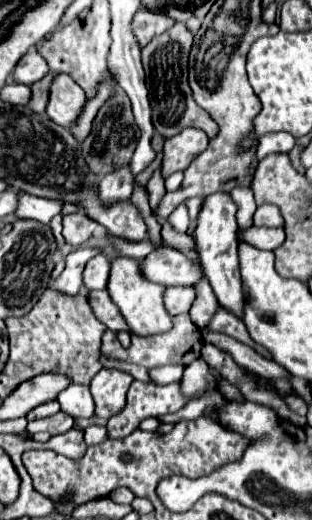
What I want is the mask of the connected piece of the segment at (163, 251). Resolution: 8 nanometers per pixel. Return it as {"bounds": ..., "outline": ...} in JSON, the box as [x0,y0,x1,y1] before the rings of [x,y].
{"bounds":[131,181,201,287],"outline":[[[135,181],[135,191],[131,195],[131,201],[139,207],[145,223],[147,223],[147,235],[149,241],[155,245],[155,249],[141,261],[141,273],[147,281],[159,283],[163,287],[169,285],[195,285],[201,279],[201,269],[197,265],[191,265],[191,261],[171,245],[165,245],[161,237],[161,225],[151,213],[151,207],[147,205],[147,191],[143,185]]]}

